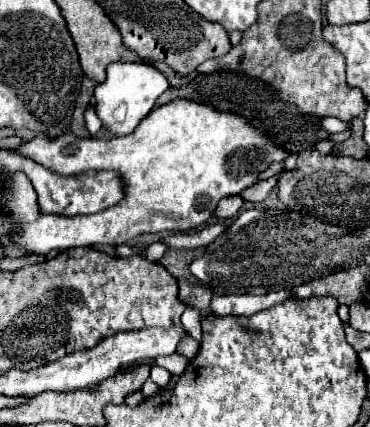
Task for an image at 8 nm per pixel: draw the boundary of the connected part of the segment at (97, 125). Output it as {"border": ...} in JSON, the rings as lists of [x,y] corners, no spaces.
{"border":[[[88,108],[88,110],[86,110],[86,114],[84,114],[84,118],[86,118],[86,130],[88,130],[88,134],[90,134],[90,136],[94,136],[94,134],[102,128],[102,122],[98,120],[98,116],[96,116],[94,108]]]}

